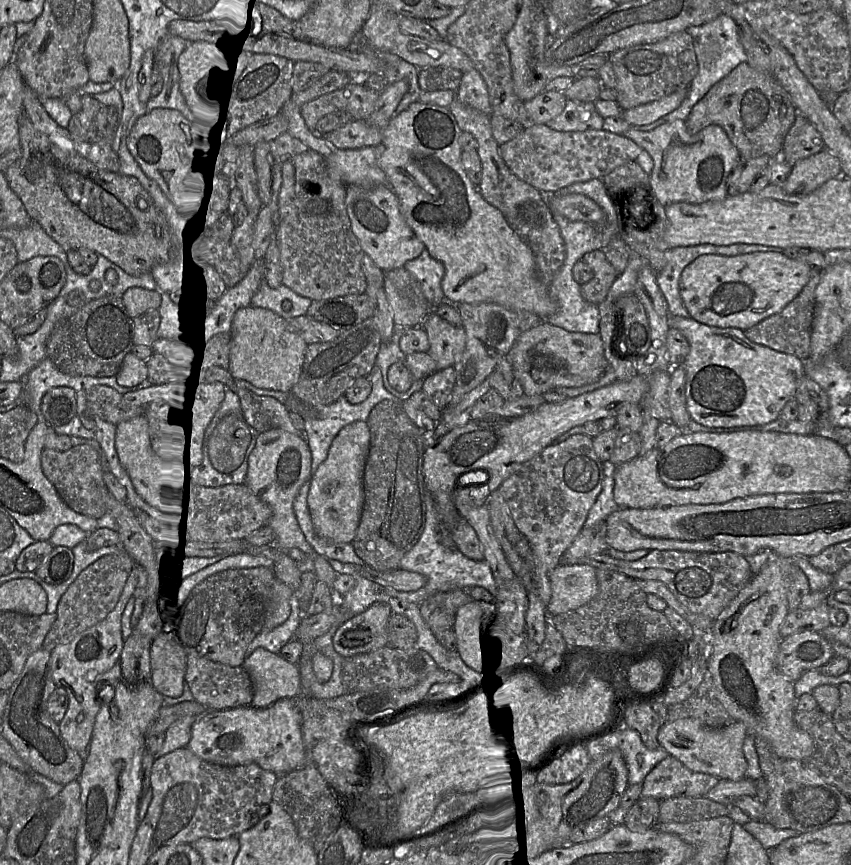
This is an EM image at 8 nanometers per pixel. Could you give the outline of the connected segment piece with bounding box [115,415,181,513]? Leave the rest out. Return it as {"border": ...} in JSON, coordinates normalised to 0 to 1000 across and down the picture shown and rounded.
{"border":[[[170,480],[157,482],[136,492],[135,517],[141,535],[149,545],[161,571],[184,590],[202,593],[213,579],[210,558],[180,521]]]}

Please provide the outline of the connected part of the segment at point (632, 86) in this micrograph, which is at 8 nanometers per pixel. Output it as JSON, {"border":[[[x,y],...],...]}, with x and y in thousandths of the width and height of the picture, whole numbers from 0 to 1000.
{"border":[[[798,36],[764,51],[750,51],[725,58],[714,65],[725,105],[724,117],[731,127],[779,113],[801,102],[808,102],[818,89],[820,74],[813,43]]]}

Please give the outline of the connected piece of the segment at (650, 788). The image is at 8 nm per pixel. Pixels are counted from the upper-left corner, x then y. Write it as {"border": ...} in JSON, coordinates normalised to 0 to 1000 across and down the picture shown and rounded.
{"border":[[[791,874],[774,881],[758,898],[753,921],[778,926],[788,921],[827,921],[845,899],[808,889]]]}

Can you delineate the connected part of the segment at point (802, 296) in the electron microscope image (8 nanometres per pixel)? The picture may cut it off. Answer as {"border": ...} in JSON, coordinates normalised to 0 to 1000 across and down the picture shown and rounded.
{"border":[[[954,310],[951,323],[939,340],[918,360],[873,382],[877,390],[886,397],[905,401],[915,407],[934,410],[941,416],[951,414],[952,383],[958,353],[958,334],[964,325],[964,320],[965,311]]]}

